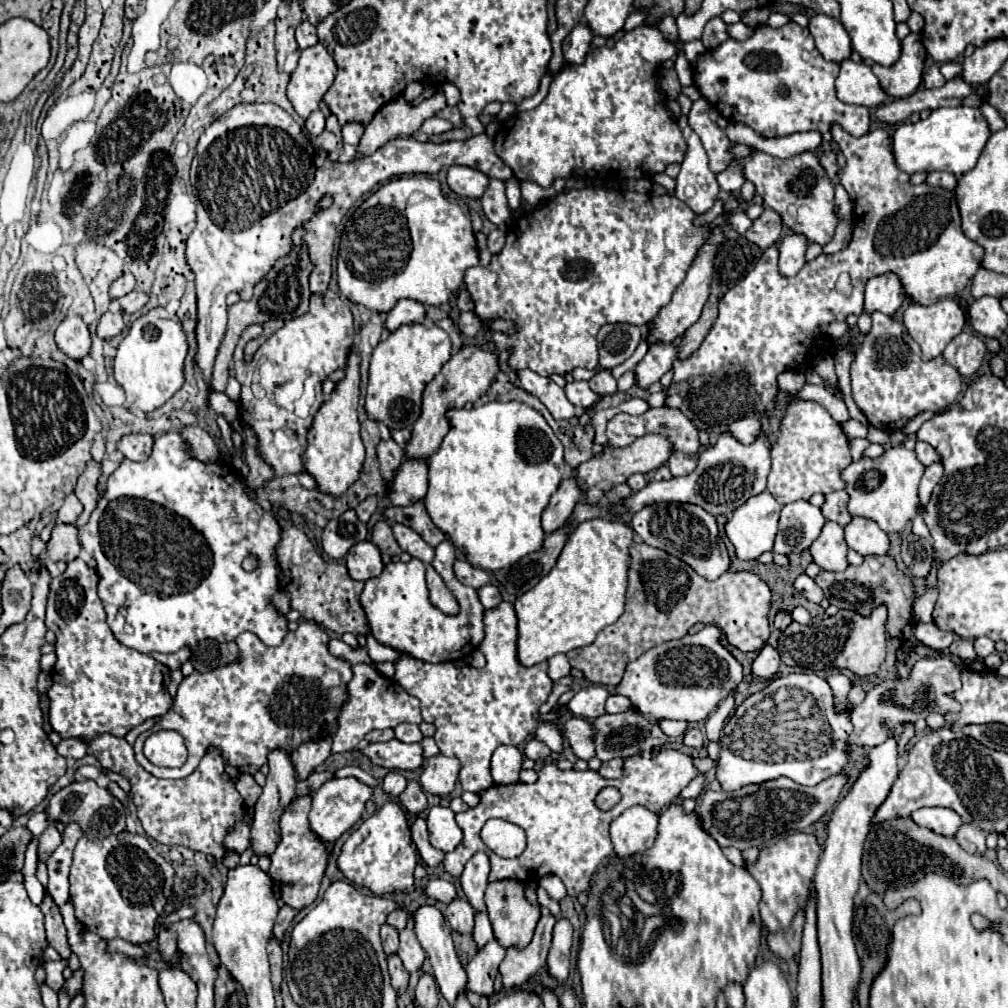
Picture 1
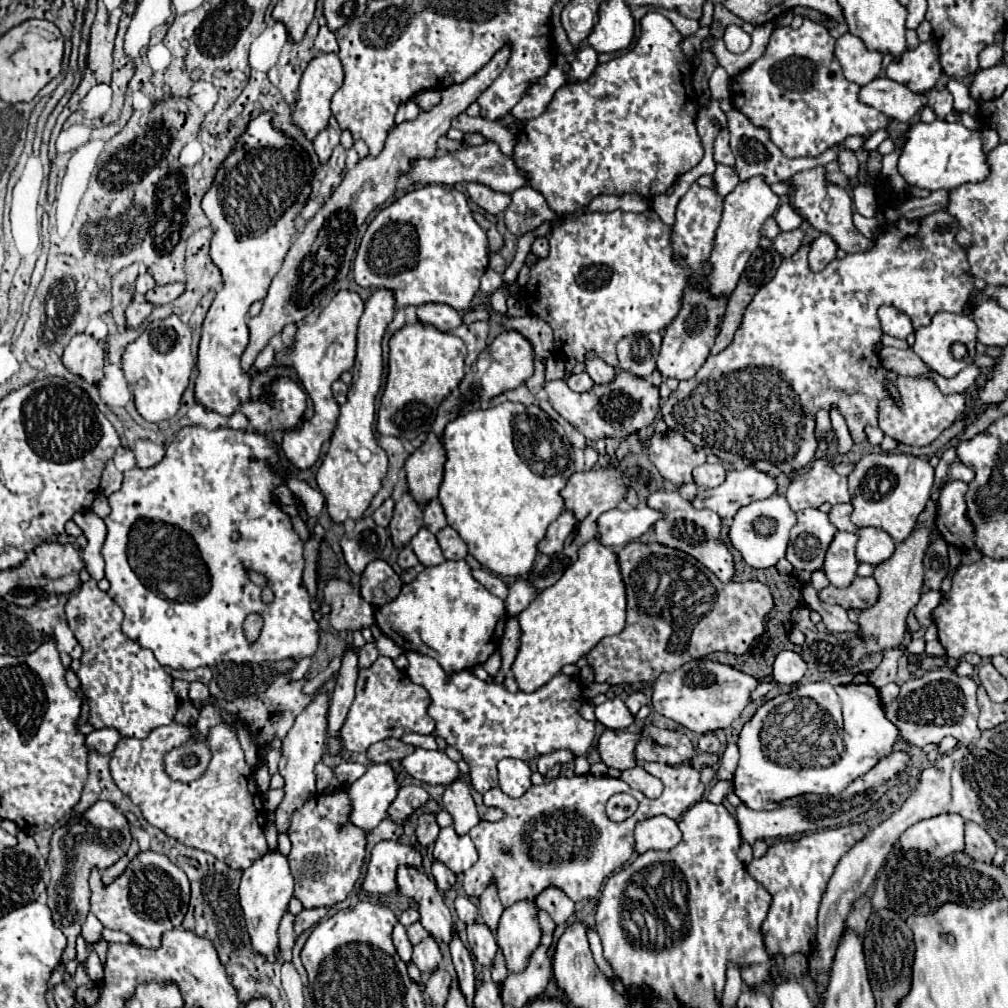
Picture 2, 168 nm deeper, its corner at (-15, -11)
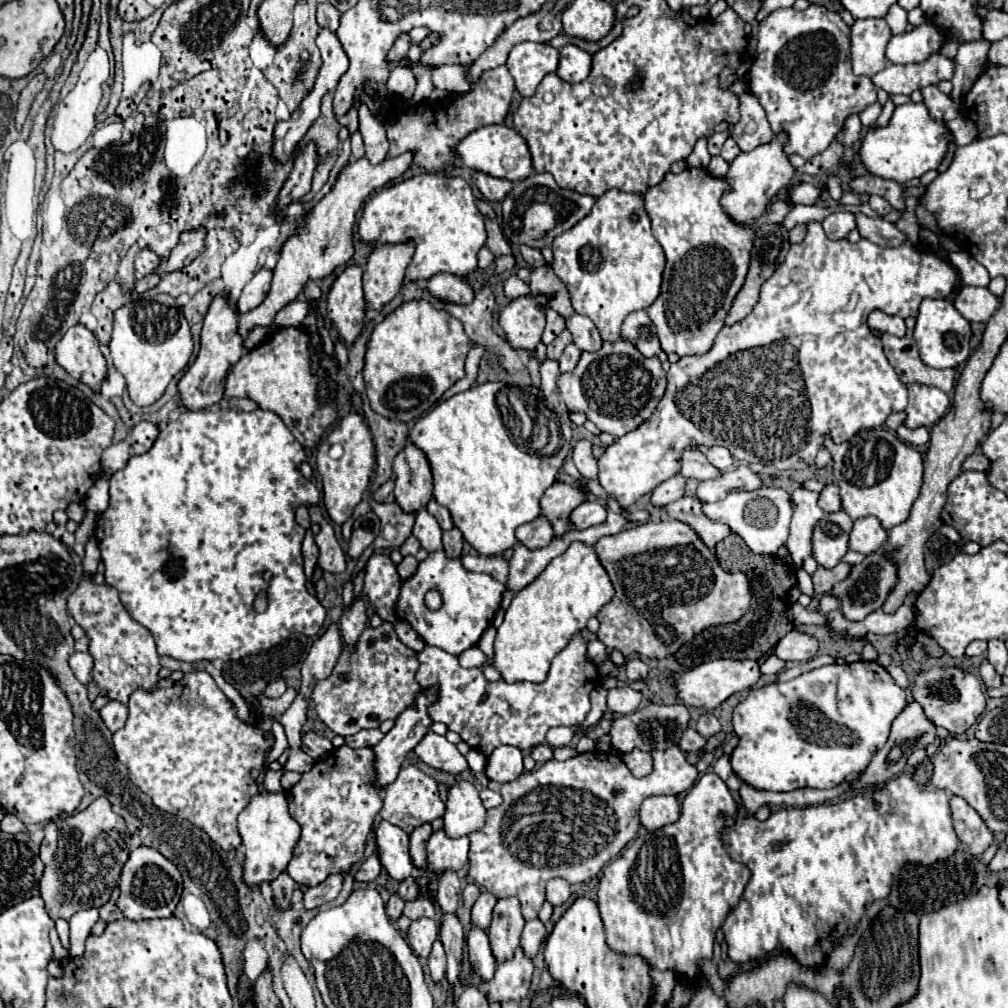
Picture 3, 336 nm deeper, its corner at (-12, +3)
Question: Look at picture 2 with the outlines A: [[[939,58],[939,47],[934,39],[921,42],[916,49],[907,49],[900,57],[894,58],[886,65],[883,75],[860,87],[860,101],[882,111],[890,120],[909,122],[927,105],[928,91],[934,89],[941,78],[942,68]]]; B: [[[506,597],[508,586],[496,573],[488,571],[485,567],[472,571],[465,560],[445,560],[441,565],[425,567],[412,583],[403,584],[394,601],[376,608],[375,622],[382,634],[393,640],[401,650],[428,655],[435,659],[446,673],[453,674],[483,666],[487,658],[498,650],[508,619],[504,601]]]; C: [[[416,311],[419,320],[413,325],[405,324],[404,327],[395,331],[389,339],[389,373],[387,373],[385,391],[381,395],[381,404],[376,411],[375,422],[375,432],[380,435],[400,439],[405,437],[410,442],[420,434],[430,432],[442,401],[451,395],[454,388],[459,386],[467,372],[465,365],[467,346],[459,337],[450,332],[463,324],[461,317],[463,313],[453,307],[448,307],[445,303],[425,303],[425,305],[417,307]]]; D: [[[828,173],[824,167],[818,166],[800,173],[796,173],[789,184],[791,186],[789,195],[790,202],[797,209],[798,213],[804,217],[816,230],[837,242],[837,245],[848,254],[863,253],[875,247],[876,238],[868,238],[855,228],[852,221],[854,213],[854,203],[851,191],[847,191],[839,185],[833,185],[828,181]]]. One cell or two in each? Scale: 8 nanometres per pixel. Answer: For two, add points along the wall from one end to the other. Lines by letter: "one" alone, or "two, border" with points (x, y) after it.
A: two, border (883, 75), (901, 82), (915, 92), (927, 93)
B: two, border (472, 571), (471, 574), (476, 580), (503, 600)
C: two, border (418, 321), (434, 326), (449, 332)
D: one

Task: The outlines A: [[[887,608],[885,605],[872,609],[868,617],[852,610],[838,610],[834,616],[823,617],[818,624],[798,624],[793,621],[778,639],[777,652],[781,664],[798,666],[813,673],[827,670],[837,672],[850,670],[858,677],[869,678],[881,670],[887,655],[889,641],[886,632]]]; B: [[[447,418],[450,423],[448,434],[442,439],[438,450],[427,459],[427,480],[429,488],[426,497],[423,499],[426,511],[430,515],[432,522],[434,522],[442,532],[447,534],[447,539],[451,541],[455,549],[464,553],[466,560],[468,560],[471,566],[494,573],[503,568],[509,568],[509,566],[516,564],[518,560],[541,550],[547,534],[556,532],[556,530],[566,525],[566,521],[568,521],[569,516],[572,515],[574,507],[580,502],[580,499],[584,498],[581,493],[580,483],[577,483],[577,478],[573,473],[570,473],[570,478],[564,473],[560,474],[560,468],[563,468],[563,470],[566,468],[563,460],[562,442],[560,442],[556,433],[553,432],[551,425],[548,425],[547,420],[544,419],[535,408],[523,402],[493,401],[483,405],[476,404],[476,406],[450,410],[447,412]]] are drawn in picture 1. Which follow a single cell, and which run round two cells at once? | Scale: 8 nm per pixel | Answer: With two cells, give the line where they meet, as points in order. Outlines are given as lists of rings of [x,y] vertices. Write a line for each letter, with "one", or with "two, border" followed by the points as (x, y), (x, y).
A: one
B: two, border (565, 475), (550, 496), (542, 512), (541, 527), (547, 533)

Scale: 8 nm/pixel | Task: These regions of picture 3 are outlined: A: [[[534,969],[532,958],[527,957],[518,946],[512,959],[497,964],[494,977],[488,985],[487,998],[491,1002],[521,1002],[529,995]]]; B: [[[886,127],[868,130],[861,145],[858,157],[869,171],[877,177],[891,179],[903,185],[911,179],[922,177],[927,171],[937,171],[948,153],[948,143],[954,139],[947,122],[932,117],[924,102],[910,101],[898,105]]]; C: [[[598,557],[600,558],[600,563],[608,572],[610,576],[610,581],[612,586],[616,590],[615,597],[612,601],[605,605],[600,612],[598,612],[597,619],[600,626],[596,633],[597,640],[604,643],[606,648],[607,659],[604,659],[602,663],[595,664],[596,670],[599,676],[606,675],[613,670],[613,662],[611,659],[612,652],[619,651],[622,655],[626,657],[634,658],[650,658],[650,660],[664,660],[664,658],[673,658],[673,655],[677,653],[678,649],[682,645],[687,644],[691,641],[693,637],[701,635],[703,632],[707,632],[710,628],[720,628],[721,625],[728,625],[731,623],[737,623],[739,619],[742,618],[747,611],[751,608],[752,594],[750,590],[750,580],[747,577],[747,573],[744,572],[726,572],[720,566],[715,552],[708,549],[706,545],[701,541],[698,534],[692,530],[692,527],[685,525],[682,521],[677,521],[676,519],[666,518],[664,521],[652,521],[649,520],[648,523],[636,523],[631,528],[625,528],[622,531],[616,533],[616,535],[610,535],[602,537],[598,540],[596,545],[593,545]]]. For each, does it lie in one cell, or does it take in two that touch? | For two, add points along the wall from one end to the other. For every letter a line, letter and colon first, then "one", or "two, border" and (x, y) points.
A: one
B: one
C: one

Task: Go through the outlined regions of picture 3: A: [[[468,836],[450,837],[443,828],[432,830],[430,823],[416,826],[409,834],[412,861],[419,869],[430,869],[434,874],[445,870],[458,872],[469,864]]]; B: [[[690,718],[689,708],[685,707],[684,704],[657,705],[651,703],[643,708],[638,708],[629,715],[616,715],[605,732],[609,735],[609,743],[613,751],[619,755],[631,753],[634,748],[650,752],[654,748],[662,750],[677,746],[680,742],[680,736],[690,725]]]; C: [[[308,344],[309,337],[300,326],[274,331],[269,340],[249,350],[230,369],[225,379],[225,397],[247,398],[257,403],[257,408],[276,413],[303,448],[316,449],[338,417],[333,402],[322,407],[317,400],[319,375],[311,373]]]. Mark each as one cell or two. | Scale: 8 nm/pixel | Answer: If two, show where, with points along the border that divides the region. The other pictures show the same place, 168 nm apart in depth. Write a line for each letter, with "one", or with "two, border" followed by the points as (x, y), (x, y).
A: two, border (433, 832), (426, 844), (427, 867)
B: one
C: one

